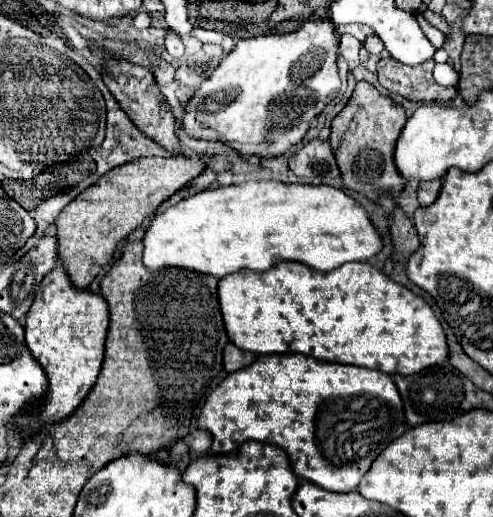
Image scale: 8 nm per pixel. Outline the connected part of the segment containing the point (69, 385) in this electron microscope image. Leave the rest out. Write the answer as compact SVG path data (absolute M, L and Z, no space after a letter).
M59 261L55 269L43 277L25 323L27 347L49 377L49 393L37 411L27 413L23 415L23 419L19 419L19 429L39 431L41 425L61 421L75 411L75 407L95 385L101 371L107 329L109 305L103 295L89 289L77 289L69 279L63 261Z

